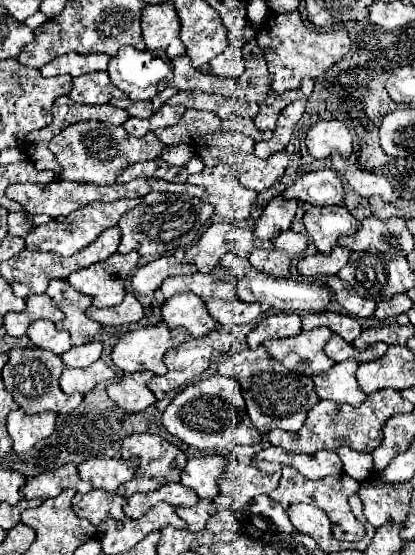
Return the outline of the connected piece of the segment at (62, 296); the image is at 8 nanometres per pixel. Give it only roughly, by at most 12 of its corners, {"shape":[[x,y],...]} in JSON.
{"shape":[[52,280],[46,294],[64,312],[58,330],[72,346],[92,342],[102,324],[86,316],[92,298]]}

